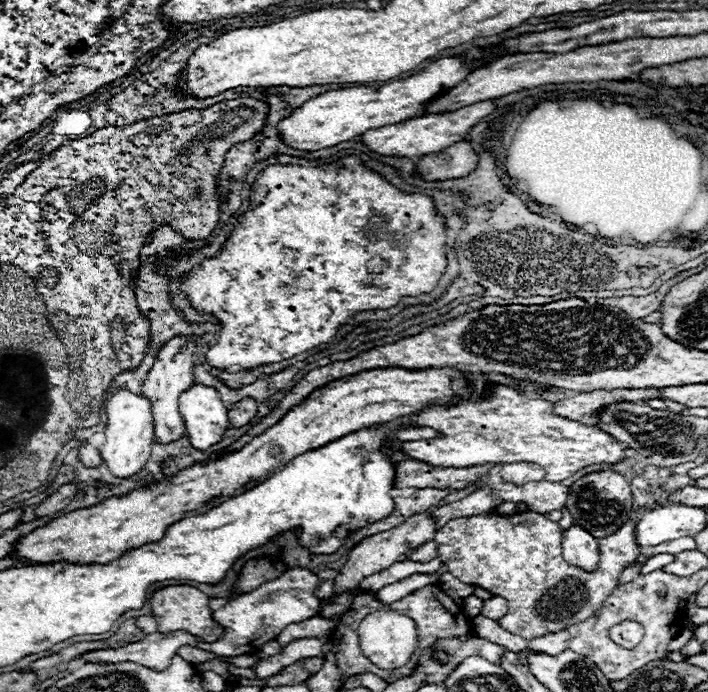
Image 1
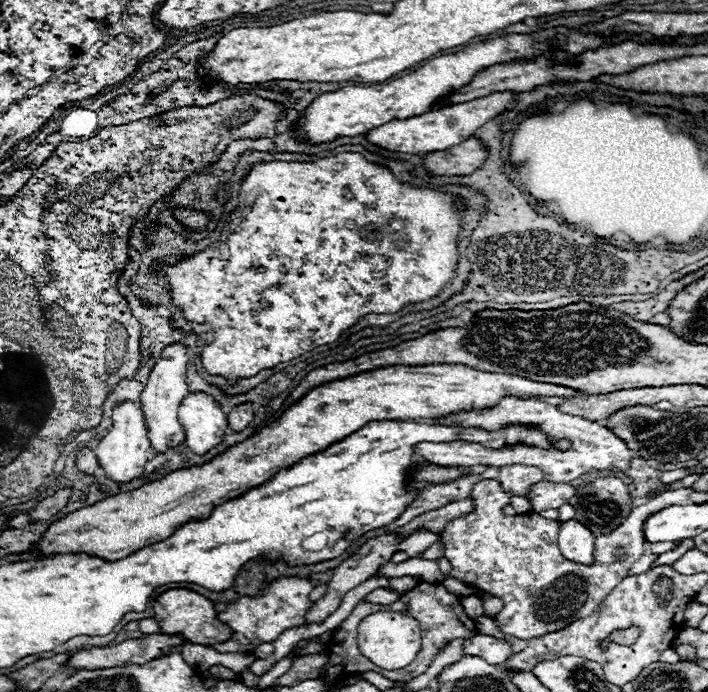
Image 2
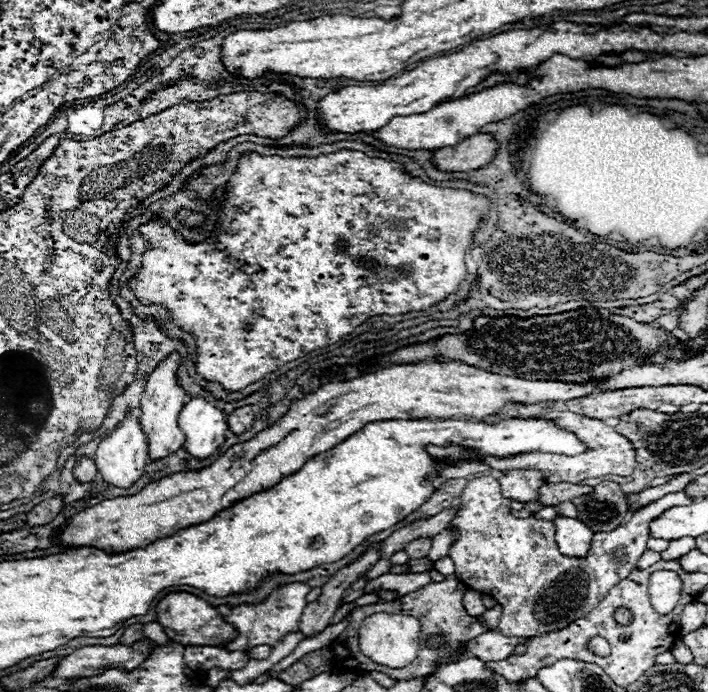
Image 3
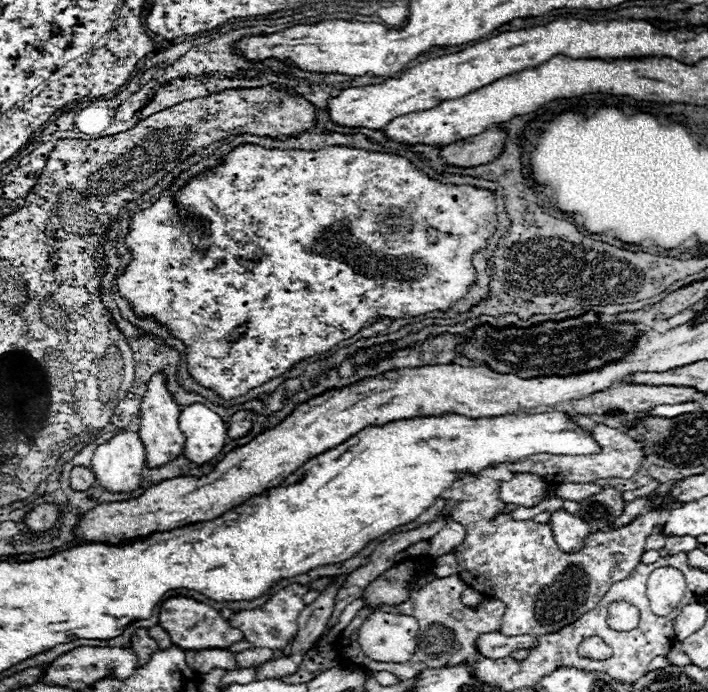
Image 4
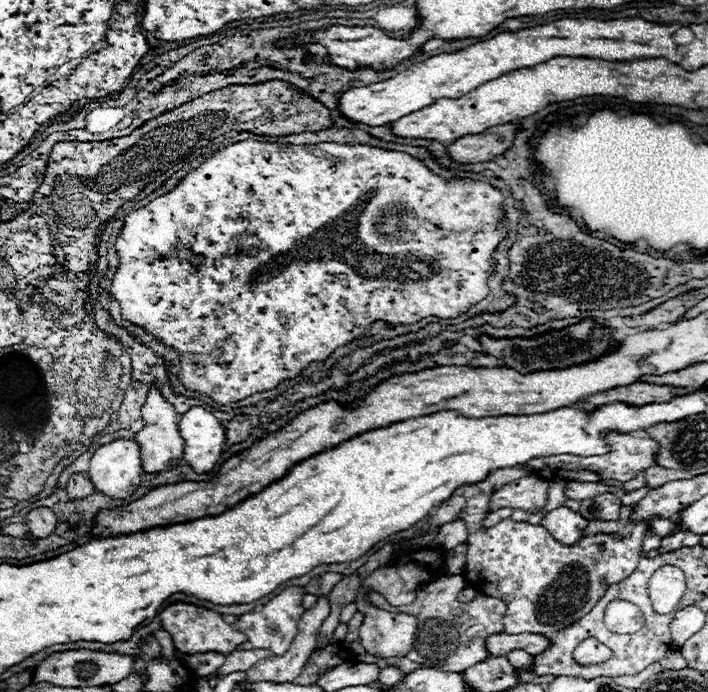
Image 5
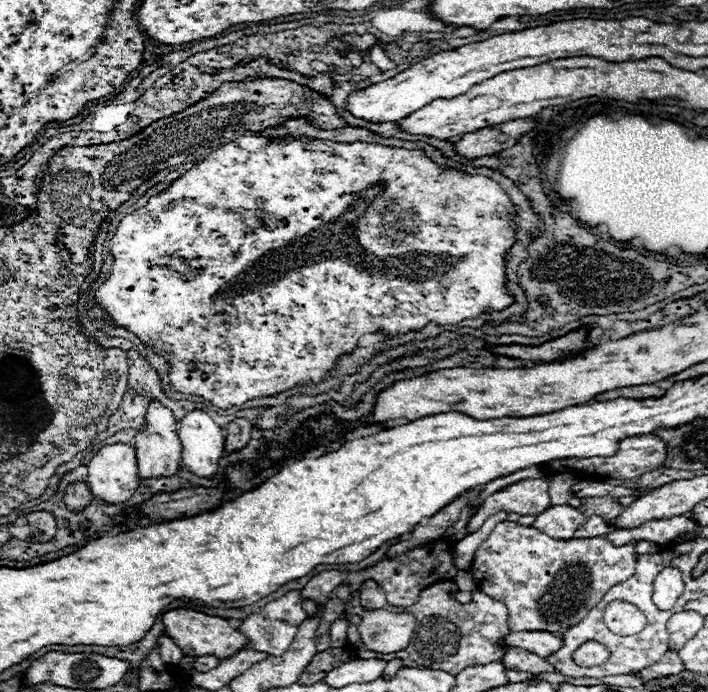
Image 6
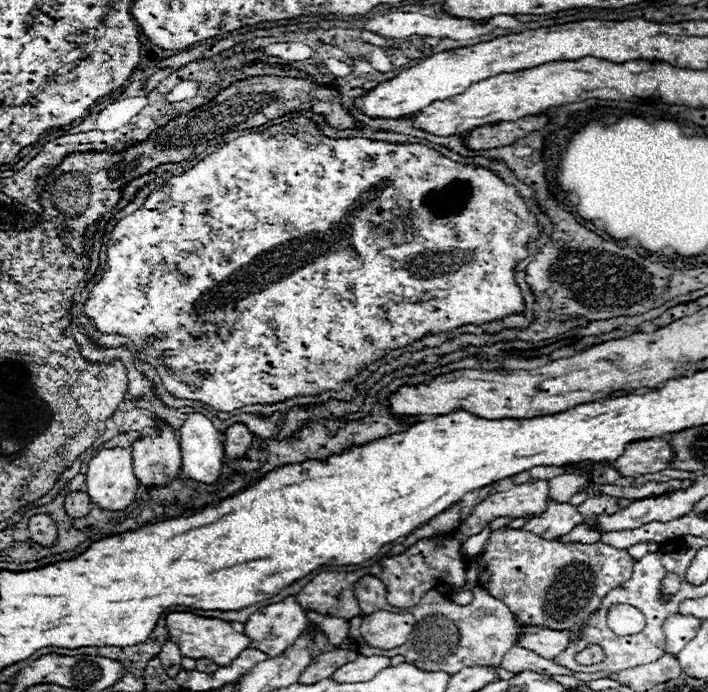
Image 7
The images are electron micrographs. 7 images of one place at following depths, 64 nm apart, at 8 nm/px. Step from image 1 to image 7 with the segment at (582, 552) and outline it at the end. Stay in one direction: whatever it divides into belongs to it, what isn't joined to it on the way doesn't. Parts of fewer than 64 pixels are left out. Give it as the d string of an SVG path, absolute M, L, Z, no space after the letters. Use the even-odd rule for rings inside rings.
M548 498L548 506L546 506L546 512L540 514L540 516L534 516L530 518L522 530L528 530L536 536L542 536L542 538L556 538L556 536L564 536L568 534L574 526L586 522L586 518L578 516L576 508L572 504L562 504L562 502L556 502L552 498Z

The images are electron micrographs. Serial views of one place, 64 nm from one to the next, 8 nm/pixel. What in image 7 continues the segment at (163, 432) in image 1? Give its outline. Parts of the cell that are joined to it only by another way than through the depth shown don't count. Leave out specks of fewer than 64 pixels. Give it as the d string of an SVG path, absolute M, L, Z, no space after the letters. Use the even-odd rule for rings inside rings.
M160 424L160 436L142 438L132 444L134 474L142 486L166 486L180 474L180 446L174 430Z

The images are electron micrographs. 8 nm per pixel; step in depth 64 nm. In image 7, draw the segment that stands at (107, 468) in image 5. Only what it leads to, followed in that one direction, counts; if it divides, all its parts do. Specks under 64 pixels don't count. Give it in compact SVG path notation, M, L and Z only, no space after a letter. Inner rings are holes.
M114 448L114 450L100 450L88 464L86 472L86 494L90 496L92 504L102 510L126 510L136 496L138 478L134 476L130 448Z

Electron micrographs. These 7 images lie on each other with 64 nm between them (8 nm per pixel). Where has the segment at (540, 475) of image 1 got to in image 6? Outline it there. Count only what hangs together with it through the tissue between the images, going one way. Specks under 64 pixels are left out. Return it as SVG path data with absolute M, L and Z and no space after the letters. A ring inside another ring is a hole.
M522 480L512 484L484 500L474 518L470 518L466 530L468 534L476 532L484 520L496 512L514 512L520 516L542 514L548 508L548 482L546 480Z

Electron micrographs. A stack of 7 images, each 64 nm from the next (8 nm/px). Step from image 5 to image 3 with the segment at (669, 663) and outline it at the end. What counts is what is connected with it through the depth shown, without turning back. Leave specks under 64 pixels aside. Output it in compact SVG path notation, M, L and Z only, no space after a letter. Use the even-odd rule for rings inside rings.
M676 642L676 644L672 646L672 656L674 656L676 662L680 662L680 664L692 662L692 654L688 652L688 648L686 648L682 642Z

